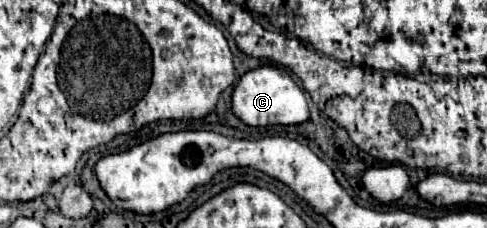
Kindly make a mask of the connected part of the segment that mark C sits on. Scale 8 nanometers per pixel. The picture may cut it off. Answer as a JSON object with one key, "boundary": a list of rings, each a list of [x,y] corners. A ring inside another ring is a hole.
{"boundary":[[[259,66],[241,76],[233,90],[233,114],[247,126],[269,126],[269,124],[303,124],[309,120],[307,100],[303,90],[293,82],[287,70],[275,66]]]}

